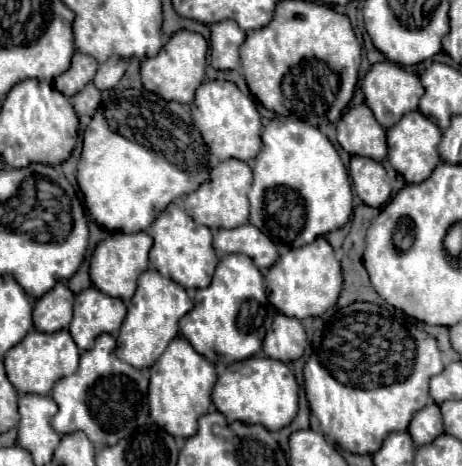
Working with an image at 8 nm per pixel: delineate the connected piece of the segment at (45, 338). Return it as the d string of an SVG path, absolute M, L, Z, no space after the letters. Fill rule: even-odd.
M34 330L18 346L6 352L4 366L12 386L18 392L48 394L58 378L70 376L78 368L78 356L80 356L80 350L76 342L70 338L68 330L58 330L54 334L42 334L40 330Z

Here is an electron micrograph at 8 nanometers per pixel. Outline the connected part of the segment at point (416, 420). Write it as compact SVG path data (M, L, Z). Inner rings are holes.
M428 404L426 408L422 408L418 414L414 414L408 432L414 438L416 446L424 446L424 444L432 442L436 436L440 436L444 432L440 408L436 404Z

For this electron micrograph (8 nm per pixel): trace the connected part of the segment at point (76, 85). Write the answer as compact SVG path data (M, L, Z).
M74 52L72 56L72 66L70 70L66 70L64 74L60 74L54 80L54 86L66 94L66 96L74 96L78 90L82 90L88 82L92 82L94 74L98 70L98 62L94 58L90 58L88 54L82 52Z

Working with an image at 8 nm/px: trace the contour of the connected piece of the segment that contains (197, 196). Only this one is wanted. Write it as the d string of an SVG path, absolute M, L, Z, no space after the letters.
M230 158L210 170L210 178L192 194L184 196L184 208L194 222L208 228L230 228L248 222L248 188L252 182L252 170L246 162Z

